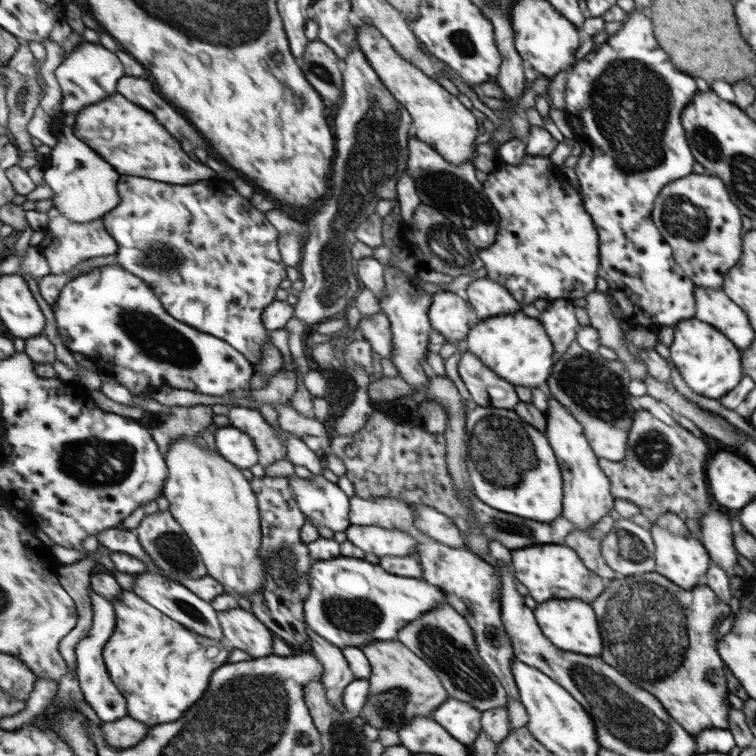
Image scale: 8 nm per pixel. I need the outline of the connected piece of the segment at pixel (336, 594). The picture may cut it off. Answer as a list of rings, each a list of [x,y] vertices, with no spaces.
[[[343,556],[312,561],[307,584],[309,593],[301,610],[303,623],[306,629],[339,649],[393,640],[395,632],[446,602],[443,592],[422,578],[403,578],[364,559]]]

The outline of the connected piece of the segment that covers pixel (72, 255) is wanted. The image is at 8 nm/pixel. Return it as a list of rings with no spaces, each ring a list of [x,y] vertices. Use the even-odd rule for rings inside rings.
[[[52,209],[47,214],[49,216],[49,227],[45,230],[47,240],[45,240],[45,248],[42,248],[41,253],[45,256],[46,262],[51,268],[50,272],[53,274],[69,273],[83,260],[117,254],[119,246],[117,246],[115,238],[109,234],[107,227],[105,227],[104,218],[89,223],[77,223],[63,217],[63,213],[58,210]]]

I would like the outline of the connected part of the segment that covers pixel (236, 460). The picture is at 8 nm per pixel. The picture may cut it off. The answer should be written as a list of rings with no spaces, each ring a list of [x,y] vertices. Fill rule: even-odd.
[[[229,425],[215,429],[213,436],[217,452],[238,469],[248,469],[258,462],[256,448],[244,432]]]

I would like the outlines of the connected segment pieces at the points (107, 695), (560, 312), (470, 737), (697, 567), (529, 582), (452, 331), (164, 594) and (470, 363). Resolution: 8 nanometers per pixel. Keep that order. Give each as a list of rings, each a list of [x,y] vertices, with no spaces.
[[[93,588],[89,589],[89,594],[91,594],[91,600],[93,600],[94,622],[89,636],[77,645],[78,667],[76,668],[76,675],[78,676],[78,682],[84,694],[84,699],[97,714],[98,718],[103,723],[112,723],[127,716],[127,700],[119,692],[119,688],[113,684],[113,680],[109,678],[109,671],[103,658],[105,644],[113,636],[115,624],[117,624],[115,622],[115,608],[113,608],[111,601],[97,594]]]
[[[566,299],[550,301],[540,312],[538,321],[543,324],[555,348],[554,359],[560,359],[569,343],[576,338],[577,320],[573,316],[573,306]]]
[[[449,698],[437,706],[433,720],[443,726],[455,740],[462,745],[472,744],[480,731],[480,714],[482,712],[470,704]]]
[[[671,512],[657,517],[657,520],[651,523],[649,531],[654,544],[654,572],[683,590],[692,590],[699,578],[705,574],[711,557],[707,556],[708,552],[701,546],[702,542],[693,540],[687,524],[683,524],[683,519]]]
[[[564,544],[529,546],[521,550],[511,550],[510,554],[513,577],[527,588],[527,595],[535,602],[553,599],[577,599],[591,602],[604,592],[605,581],[587,570],[575,552]]]
[[[444,290],[433,293],[432,306],[428,317],[433,330],[449,341],[461,340],[467,334],[467,318],[469,308],[467,304],[455,296],[455,293]]]
[[[141,573],[135,580],[133,590],[137,590],[137,594],[141,594],[141,598],[145,598],[149,602],[149,606],[157,606],[157,610],[161,610],[163,614],[169,614],[169,618],[173,618],[175,622],[181,622],[181,626],[185,626],[187,630],[193,630],[193,632],[213,640],[223,639],[219,612],[215,611],[210,603],[198,598],[187,587],[183,587],[173,579],[165,578],[163,574]]]
[[[472,351],[459,357],[457,371],[476,406],[513,410],[520,401],[512,383],[489,370]]]

